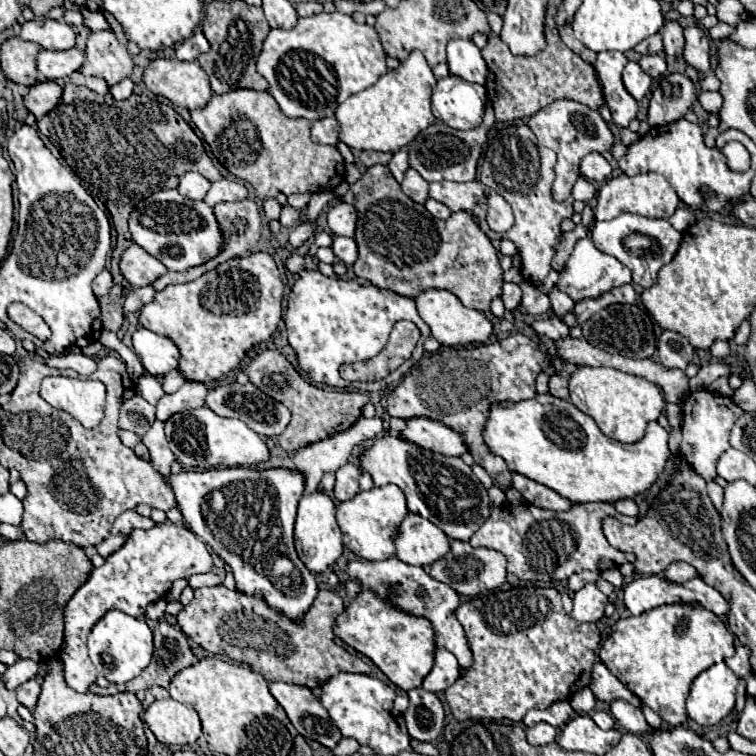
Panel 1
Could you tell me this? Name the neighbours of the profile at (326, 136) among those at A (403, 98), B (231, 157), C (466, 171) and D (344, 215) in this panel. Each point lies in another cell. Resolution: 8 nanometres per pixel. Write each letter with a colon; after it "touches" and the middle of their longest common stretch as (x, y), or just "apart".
A: touches (338, 128)
B: touches (316, 141)
C: apart
D: apart

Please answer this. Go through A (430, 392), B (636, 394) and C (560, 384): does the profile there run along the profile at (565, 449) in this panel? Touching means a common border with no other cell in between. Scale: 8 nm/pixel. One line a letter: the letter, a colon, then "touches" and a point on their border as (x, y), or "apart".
A: touches (485, 424)
B: touches (602, 431)
C: touches (558, 397)

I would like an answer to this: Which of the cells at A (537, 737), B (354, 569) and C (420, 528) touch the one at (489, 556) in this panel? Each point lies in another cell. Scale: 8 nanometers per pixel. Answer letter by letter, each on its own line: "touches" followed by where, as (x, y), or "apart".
A: apart
B: touches (443, 583)
C: touches (443, 555)

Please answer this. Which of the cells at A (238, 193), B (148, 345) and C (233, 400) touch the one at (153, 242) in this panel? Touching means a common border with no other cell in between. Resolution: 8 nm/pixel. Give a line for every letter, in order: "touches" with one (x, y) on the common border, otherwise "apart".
A: touches (207, 203)
B: apart
C: apart

